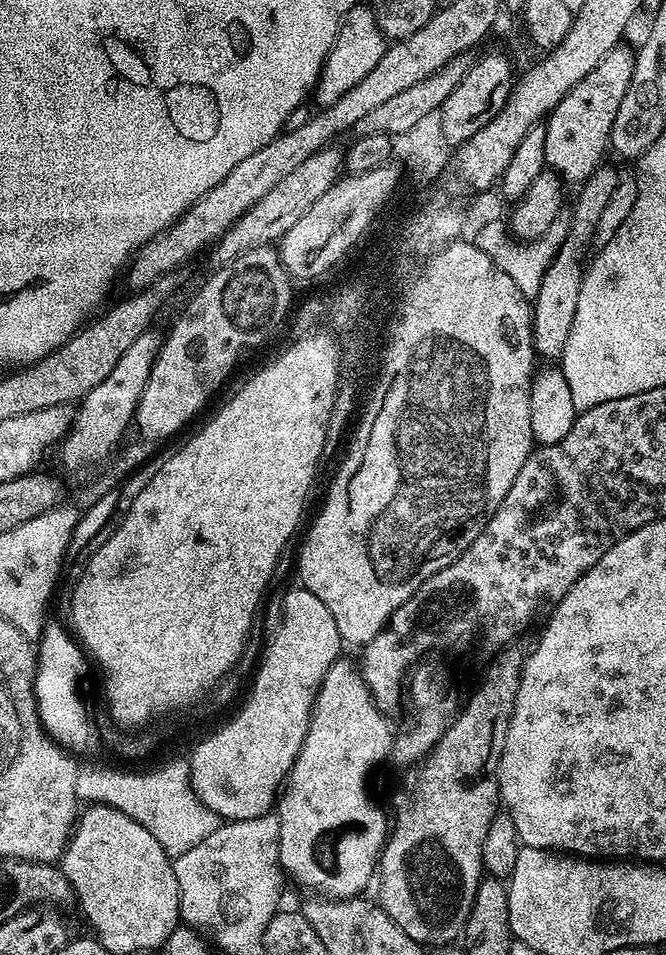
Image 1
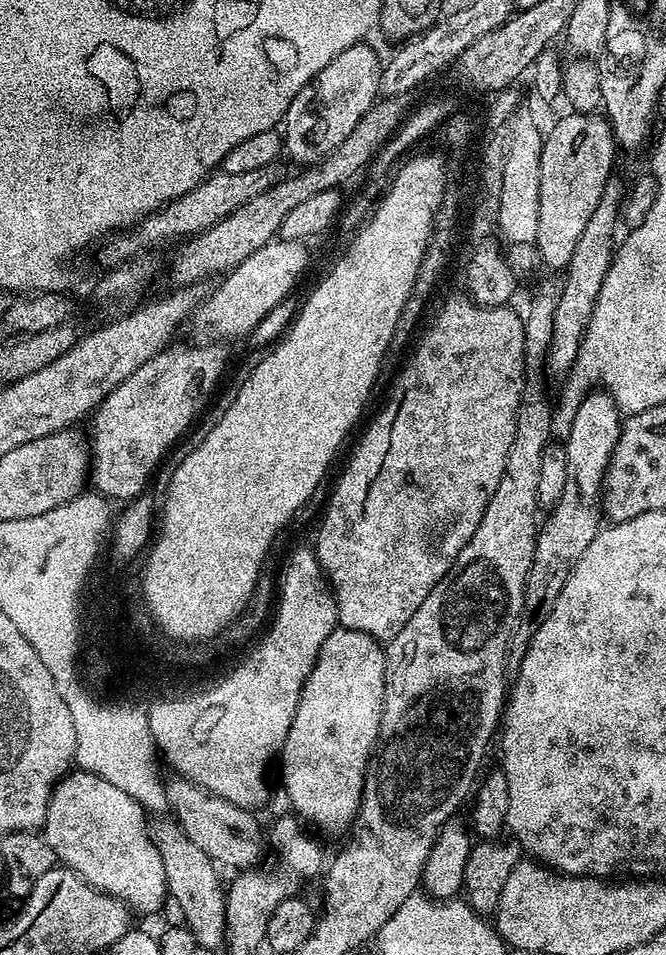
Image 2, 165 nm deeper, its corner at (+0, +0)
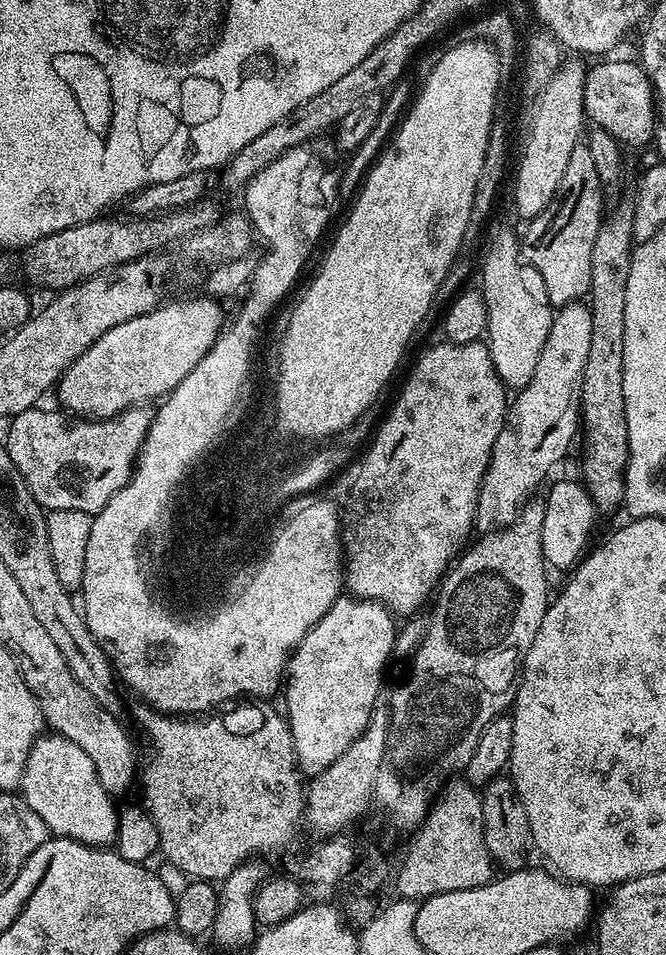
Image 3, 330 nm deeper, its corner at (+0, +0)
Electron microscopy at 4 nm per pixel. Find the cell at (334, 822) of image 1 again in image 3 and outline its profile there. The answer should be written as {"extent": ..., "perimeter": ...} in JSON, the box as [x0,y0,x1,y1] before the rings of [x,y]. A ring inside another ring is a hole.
{"extent":[286,594,397,774],"perimeter":[[[342,594],[318,618],[318,622],[302,638],[292,653],[286,669],[286,692],[288,688],[288,712],[286,719],[292,731],[297,765],[305,773],[315,774],[326,770],[366,730],[373,708],[380,696],[380,679],[388,659],[393,659],[396,646],[397,621],[376,600],[362,600],[351,594]]]}

